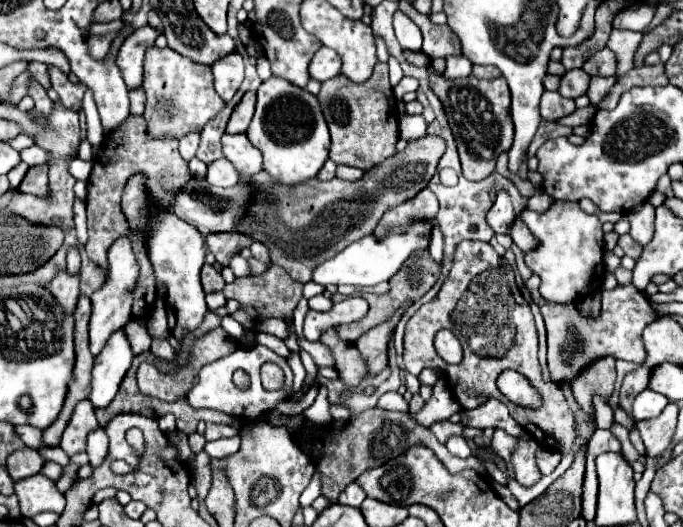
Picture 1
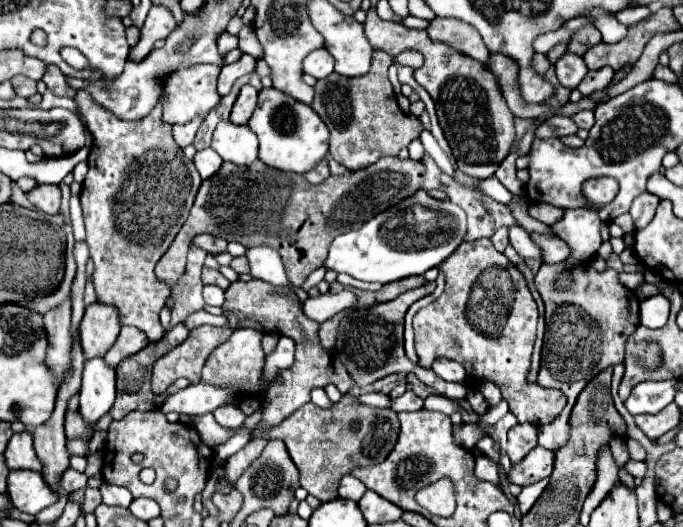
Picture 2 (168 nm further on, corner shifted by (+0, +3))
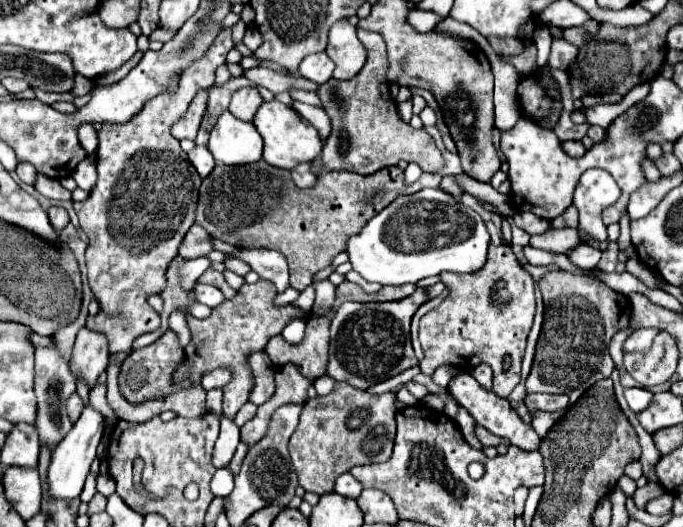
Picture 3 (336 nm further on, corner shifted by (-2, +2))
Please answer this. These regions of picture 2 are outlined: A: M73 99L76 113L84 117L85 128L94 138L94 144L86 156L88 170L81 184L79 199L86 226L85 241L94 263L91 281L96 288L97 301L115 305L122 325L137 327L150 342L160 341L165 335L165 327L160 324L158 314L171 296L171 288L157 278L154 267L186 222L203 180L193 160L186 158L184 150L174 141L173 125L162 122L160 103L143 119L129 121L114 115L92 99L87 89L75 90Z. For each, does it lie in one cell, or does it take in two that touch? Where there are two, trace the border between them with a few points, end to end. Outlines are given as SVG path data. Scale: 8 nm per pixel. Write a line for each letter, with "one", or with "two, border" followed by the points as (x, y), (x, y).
A: one

